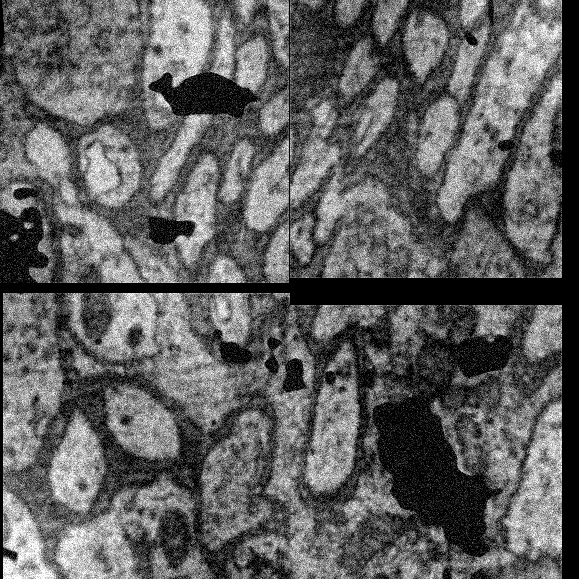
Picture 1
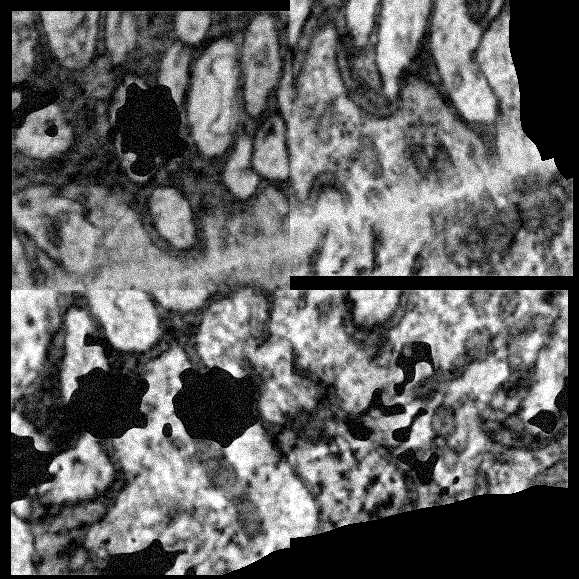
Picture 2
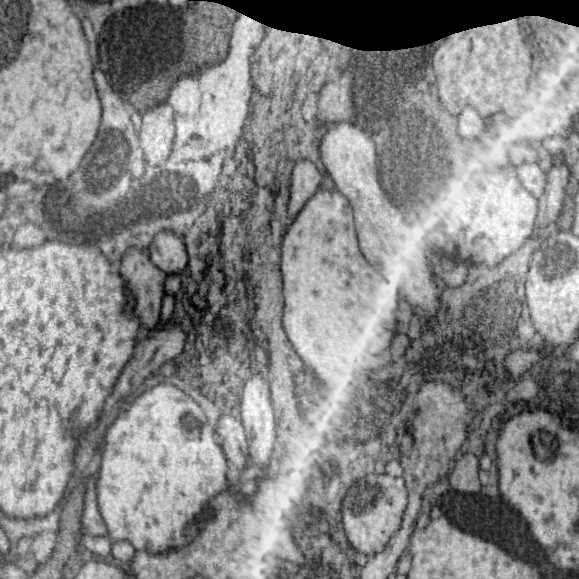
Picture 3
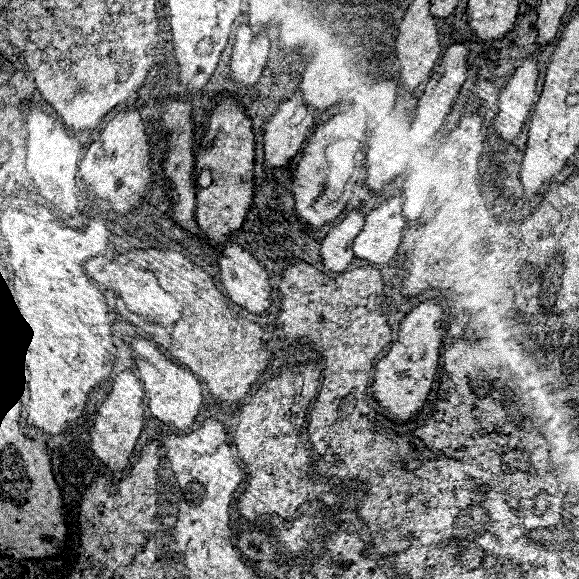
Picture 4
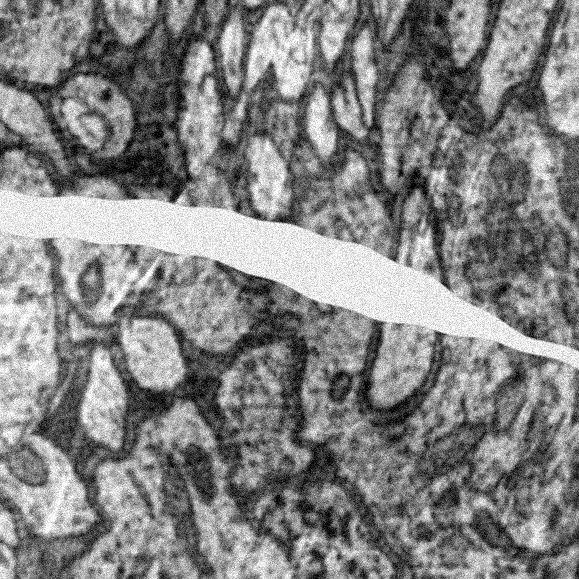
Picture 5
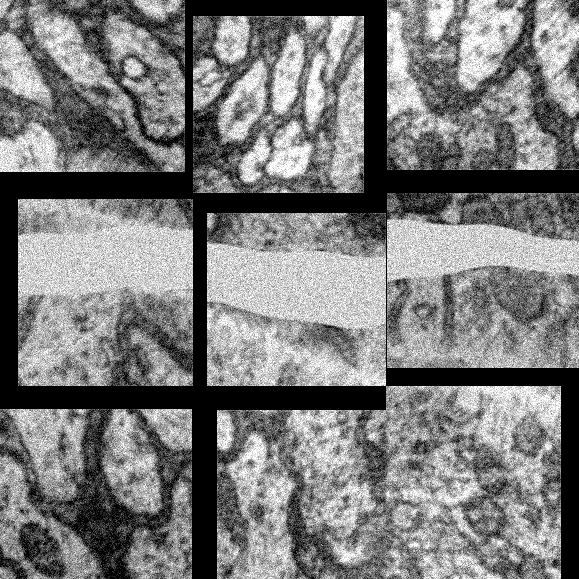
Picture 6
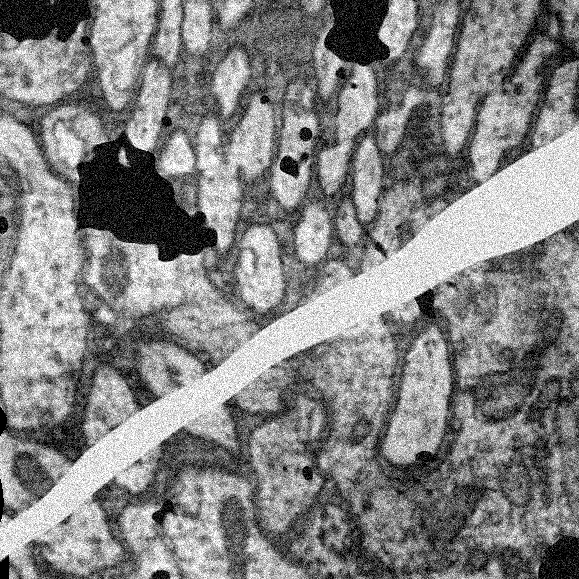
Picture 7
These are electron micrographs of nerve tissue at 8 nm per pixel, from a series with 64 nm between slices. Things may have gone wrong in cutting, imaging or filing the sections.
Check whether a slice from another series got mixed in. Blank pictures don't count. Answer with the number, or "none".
3

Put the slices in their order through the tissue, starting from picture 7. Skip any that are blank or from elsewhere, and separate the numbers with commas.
7, 1, 5, 2, 4, 6

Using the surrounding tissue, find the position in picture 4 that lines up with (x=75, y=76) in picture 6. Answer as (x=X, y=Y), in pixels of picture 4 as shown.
(x=165, y=156)

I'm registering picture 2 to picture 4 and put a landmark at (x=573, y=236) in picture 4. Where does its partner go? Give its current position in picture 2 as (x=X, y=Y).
(x=442, y=113)

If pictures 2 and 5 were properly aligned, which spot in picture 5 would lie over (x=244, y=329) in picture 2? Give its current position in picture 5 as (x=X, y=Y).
(x=272, y=373)

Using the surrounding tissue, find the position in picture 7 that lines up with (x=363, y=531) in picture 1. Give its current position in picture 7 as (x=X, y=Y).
(x=454, y=491)

